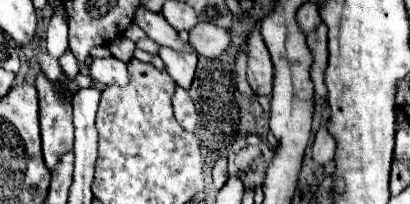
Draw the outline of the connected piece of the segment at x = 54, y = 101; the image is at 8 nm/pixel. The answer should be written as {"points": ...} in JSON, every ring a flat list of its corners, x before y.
{"points":[[38,74,36,90,40,100,40,130,42,130,42,152,48,170,56,170,60,156,72,150,74,126,72,126,72,104,62,104,52,90,46,76]]}

